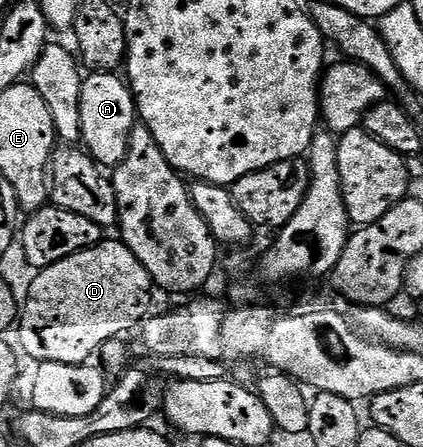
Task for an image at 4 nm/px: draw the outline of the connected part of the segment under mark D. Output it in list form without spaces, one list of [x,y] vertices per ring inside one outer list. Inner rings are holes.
[[[110,239],[103,240],[101,245],[80,251],[76,255],[72,255],[68,259],[64,259],[60,263],[56,263],[52,267],[41,270],[37,274],[38,277],[30,285],[30,294],[27,295],[26,301],[24,297],[24,304],[20,309],[20,326],[22,325],[22,349],[21,352],[34,360],[34,363],[41,363],[44,361],[51,361],[52,363],[68,363],[69,365],[85,365],[99,352],[102,344],[108,343],[114,338],[121,338],[126,335],[130,328],[137,326],[139,322],[147,316],[146,308],[150,305],[150,289],[152,290],[152,282],[148,271],[141,265],[140,259],[136,257],[126,244],[121,240]]]

